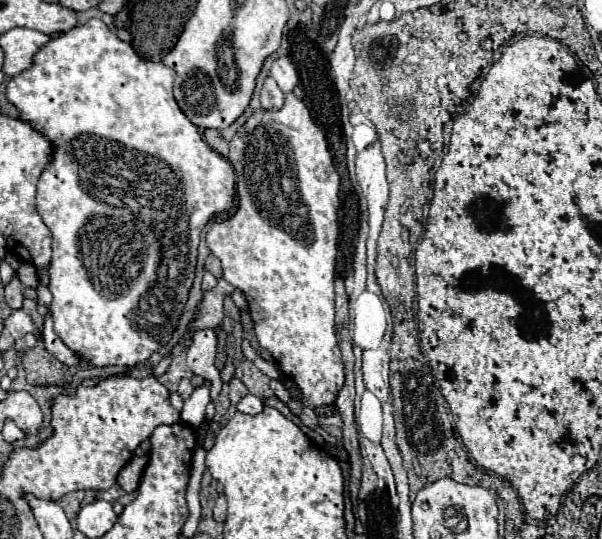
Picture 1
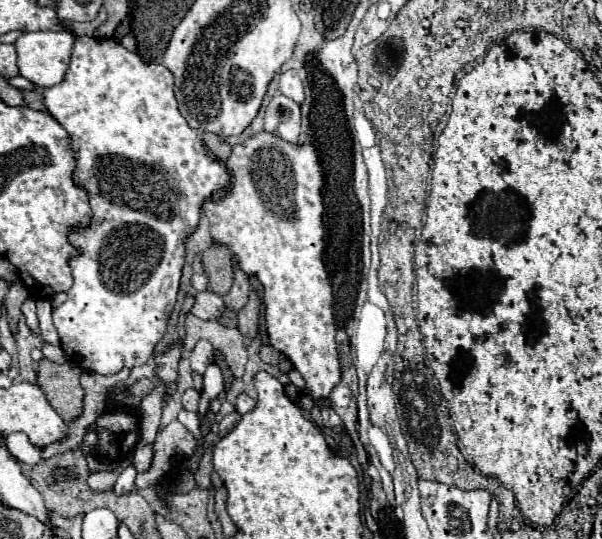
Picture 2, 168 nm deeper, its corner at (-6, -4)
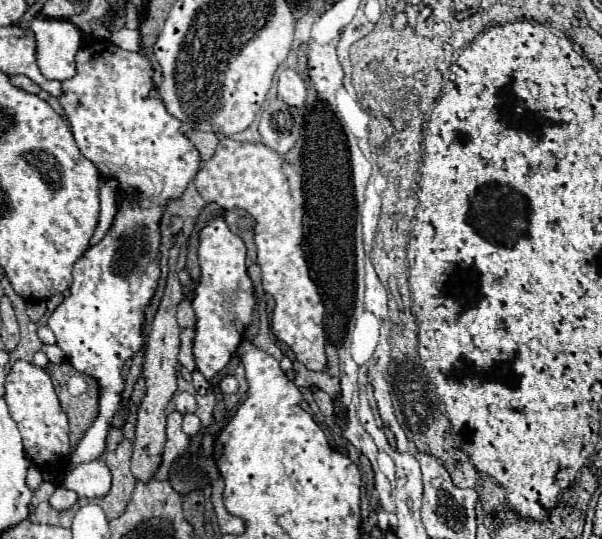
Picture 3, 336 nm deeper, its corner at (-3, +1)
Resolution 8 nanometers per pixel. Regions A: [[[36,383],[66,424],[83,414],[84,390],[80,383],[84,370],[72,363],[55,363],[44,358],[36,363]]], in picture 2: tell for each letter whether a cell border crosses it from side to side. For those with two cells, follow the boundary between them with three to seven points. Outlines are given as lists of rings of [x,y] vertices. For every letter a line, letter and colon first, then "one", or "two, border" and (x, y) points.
A: one

